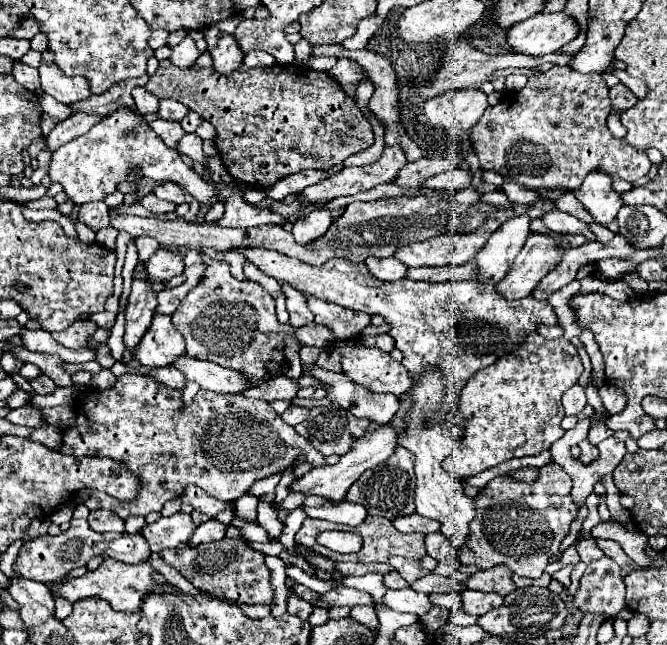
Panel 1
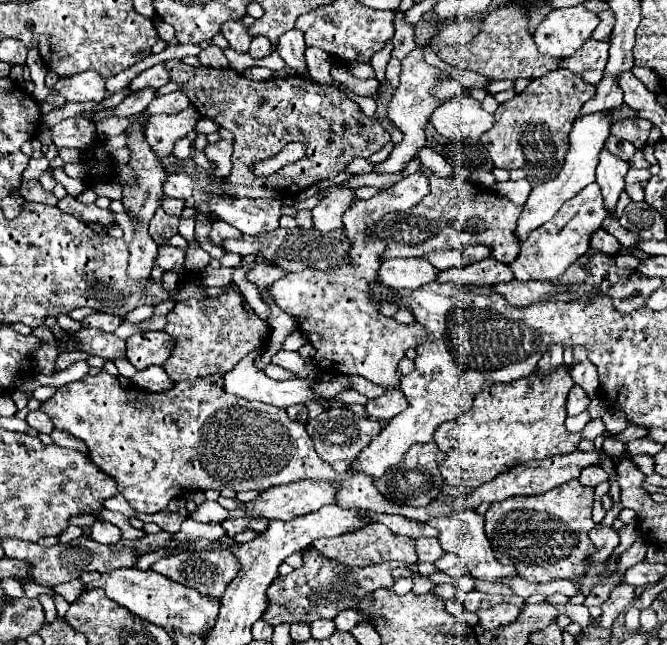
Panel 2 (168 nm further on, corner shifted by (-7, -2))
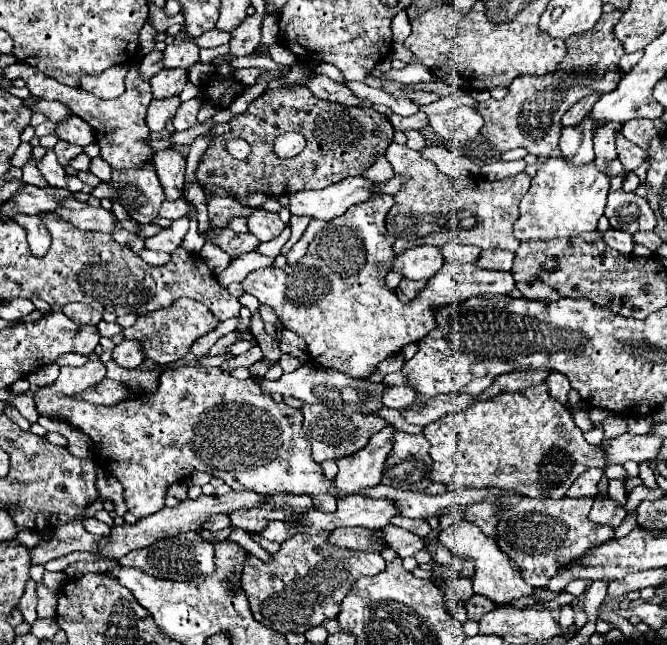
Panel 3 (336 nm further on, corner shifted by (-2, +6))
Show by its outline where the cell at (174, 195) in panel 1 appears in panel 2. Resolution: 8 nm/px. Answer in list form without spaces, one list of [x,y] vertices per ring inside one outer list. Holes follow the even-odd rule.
[[[185,171],[181,173],[171,173],[165,183],[163,183],[163,191],[167,197],[175,197],[175,199],[189,199],[193,195],[193,177],[187,175]]]

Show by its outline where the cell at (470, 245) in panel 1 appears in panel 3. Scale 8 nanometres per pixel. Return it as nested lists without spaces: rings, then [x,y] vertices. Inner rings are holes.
[[[448,243],[448,245],[442,247],[442,253],[444,253],[444,259],[448,263],[474,263],[474,261],[478,261],[480,247]]]

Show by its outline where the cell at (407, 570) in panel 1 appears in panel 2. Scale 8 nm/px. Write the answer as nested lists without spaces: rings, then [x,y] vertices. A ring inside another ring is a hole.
[[[315,549],[311,553],[303,555],[305,565],[301,569],[295,569],[293,573],[285,577],[277,577],[271,587],[267,589],[269,595],[269,609],[265,611],[263,619],[271,625],[279,623],[313,623],[317,619],[333,619],[343,609],[355,609],[355,603],[379,588],[391,588],[395,583],[391,571],[397,567],[409,567],[399,561],[387,561],[371,567],[347,567],[335,559],[321,557]]]

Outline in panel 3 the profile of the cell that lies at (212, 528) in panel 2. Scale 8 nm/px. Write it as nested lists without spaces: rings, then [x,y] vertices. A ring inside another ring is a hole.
[[[212,515],[210,519],[208,519],[208,523],[204,525],[204,529],[210,529],[210,531],[218,531],[218,529],[226,529],[226,527],[230,527],[232,523],[230,523],[230,517],[228,515]]]

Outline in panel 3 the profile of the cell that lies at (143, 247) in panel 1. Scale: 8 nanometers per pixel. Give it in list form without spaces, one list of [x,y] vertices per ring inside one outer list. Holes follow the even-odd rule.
[[[144,163],[138,171],[112,171],[112,179],[94,187],[92,195],[118,201],[138,223],[152,223],[164,201],[164,191],[152,163]]]

